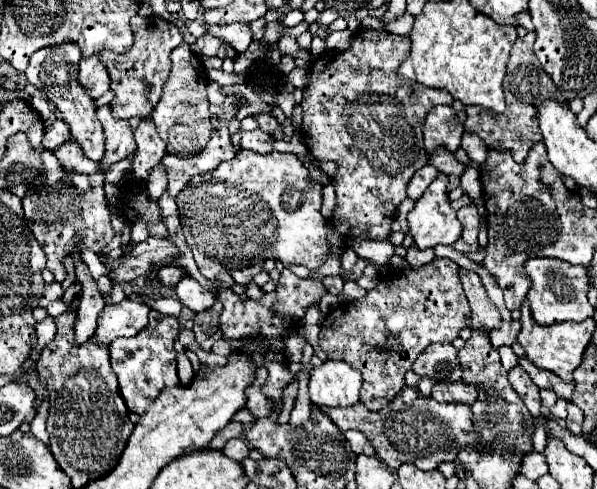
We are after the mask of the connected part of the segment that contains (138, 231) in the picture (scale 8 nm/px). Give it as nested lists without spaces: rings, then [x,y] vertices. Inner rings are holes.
[[[138,220],[134,226],[132,226],[130,241],[132,243],[131,248],[146,240],[149,237],[146,222],[144,220]]]

